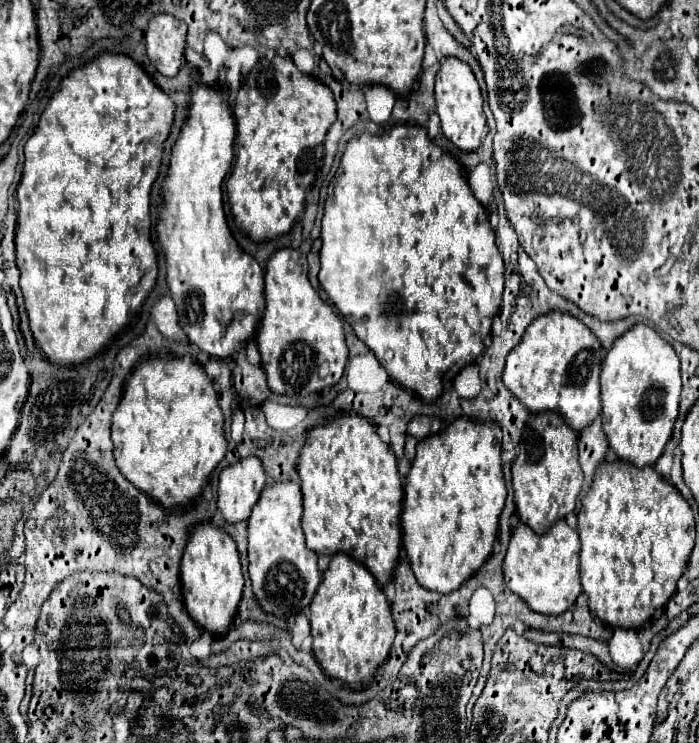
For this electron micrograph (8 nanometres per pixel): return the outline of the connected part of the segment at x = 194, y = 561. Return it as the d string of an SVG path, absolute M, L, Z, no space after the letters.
M210 522L196 524L190 532L188 544L182 554L180 582L182 582L184 606L192 616L192 620L204 630L224 634L236 616L244 588L244 576L240 568L236 542L222 528L216 528Z

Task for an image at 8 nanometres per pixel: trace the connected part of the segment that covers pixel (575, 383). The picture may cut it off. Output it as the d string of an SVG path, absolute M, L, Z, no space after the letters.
M548 312L538 316L524 332L520 344L508 354L504 366L504 386L530 410L530 412L544 412L552 410L558 412L574 430L586 428L596 414L600 412L600 342L592 334L586 324L578 322L574 316L566 312Z

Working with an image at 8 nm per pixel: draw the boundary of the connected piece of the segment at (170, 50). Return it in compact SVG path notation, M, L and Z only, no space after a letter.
M158 14L150 20L144 42L152 66L164 76L176 76L184 58L186 24L172 14Z

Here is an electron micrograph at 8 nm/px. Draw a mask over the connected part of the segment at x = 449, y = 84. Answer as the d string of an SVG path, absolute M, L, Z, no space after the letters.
M448 56L440 64L440 70L436 74L436 112L440 112L444 136L452 140L460 150L476 150L488 132L486 116L482 110L480 86L470 72L470 66L462 60L454 60L454 56Z

